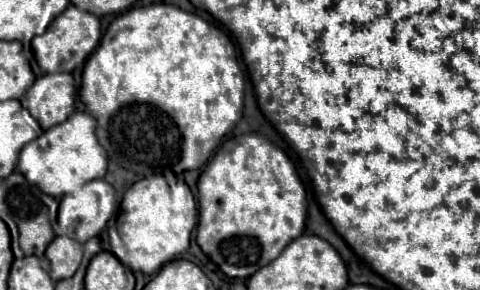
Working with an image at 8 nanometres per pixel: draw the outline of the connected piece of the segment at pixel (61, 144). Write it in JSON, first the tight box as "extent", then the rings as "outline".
{"extent":[18,111,108,199],"outline":[[[76,111],[64,123],[44,131],[38,139],[34,139],[22,149],[20,161],[18,161],[20,173],[28,179],[28,183],[40,187],[40,191],[56,199],[62,199],[72,189],[92,179],[104,177],[108,167],[108,157],[104,147],[100,147],[96,133],[92,133],[92,125],[96,129],[96,119],[92,119],[92,115],[84,111],[82,113]]]}

